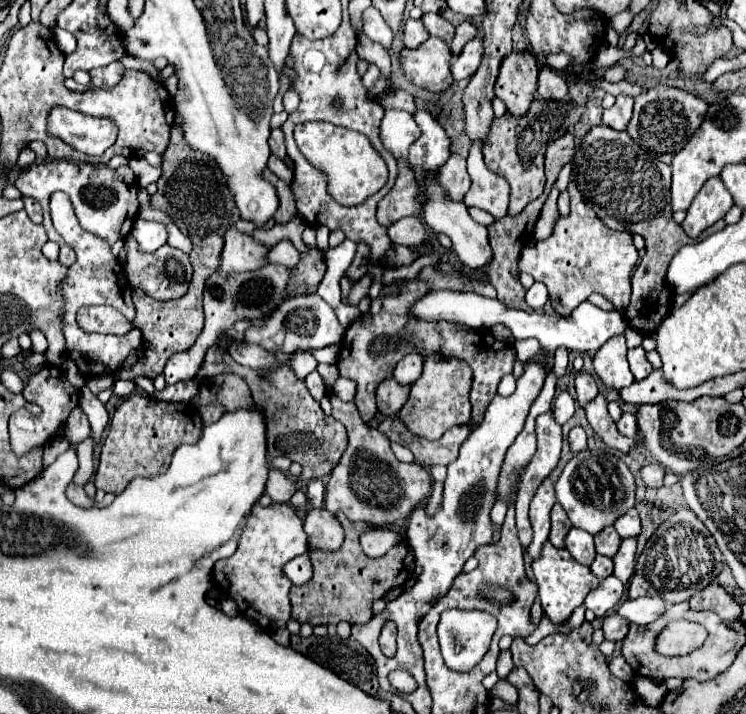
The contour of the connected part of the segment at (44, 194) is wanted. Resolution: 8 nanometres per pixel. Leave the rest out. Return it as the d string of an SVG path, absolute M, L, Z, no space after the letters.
M48 161L48 163L34 163L32 167L20 171L16 179L16 187L22 191L22 195L34 197L42 205L42 215L44 215L44 229L52 241L60 245L60 257L58 261L66 267L74 263L74 251L64 243L64 239L54 231L50 213L48 213L48 199L54 191L64 191L74 209L76 215L80 217L80 223L86 231L94 231L96 237L102 237L108 245L114 245L118 239L126 239L130 233L136 215L138 215L138 181L134 173L130 173L128 167L118 167L118 169L108 169L106 165L74 165L70 161Z

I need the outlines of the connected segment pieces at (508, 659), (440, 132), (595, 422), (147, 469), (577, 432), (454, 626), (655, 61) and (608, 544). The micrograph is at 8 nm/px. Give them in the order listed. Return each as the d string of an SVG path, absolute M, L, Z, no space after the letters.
M510 650L502 651L496 664L496 673L501 679L505 679L513 668L514 663Z
M428 109L416 111L414 117L422 129L422 135L410 147L410 163L416 171L416 179L420 185L420 173L436 173L438 165L444 165L450 157L450 139L438 119Z
M598 395L590 405L586 405L586 417L588 417L588 423L590 427L594 429L594 433L612 449L618 449L618 451L624 451L628 453L632 447L634 447L634 441L620 435L612 417L608 415L606 411L606 399L602 395Z
M144 395L128 397L114 413L102 445L100 465L94 475L98 489L120 495L134 477L156 477L170 465L172 453L182 443L196 443L202 433L198 409L190 403L164 403Z
M572 429L570 435L568 435L568 441L570 441L570 449L574 453L586 449L586 433L584 433L584 429Z
M476 609L444 611L440 617L440 623L438 623L438 637L440 637L440 649L442 649L442 657L444 657L446 665L450 665L450 669L464 669L464 673L474 669L486 655L494 631L496 631L494 615L490 615L486 611L476 611Z
M657 46L652 52L652 64L658 69L666 67L670 61L670 56L668 51L664 47Z
M608 525L608 529L602 529L598 535L594 535L596 551L600 555L606 555L606 557L614 557L616 555L620 541L622 539L618 537L618 533L614 533L614 527L612 525Z

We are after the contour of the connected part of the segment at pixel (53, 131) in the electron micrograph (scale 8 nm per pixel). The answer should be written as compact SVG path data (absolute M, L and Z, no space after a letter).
M54 107L48 115L48 135L60 139L86 139L86 155L102 155L116 141L114 123L80 115L68 107Z

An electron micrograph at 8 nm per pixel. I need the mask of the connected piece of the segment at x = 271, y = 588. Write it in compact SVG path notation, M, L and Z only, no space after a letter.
M256 503L244 527L236 553L228 559L218 561L212 569L212 577L238 603L238 609L246 619L254 621L262 631L274 633L286 627L292 607L288 599L292 583L284 575L284 565L294 557L306 553L306 549L308 539L302 529L302 519L296 515L294 507L288 503L262 507Z

